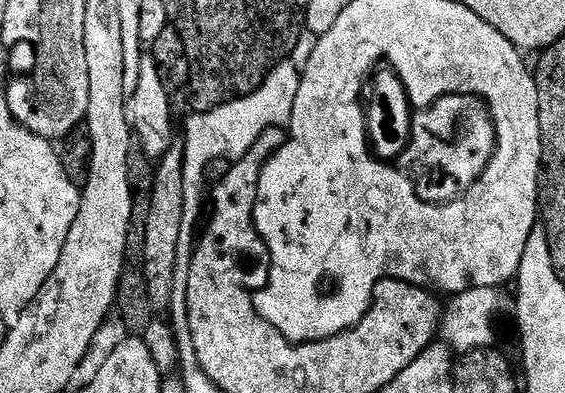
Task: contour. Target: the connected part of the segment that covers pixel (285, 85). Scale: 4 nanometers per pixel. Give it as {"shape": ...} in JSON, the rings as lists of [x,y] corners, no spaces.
{"shape":[[[292,60],[277,65],[269,78],[243,99],[235,99],[223,107],[215,107],[215,111],[193,113],[185,121],[185,163],[183,169],[183,234],[186,238],[196,238],[199,233],[197,220],[201,217],[201,188],[207,185],[209,164],[215,159],[228,159],[229,162],[245,157],[251,147],[255,147],[255,139],[263,135],[263,131],[288,126],[291,111],[295,107],[295,95],[299,95],[301,71],[297,70]]]}

